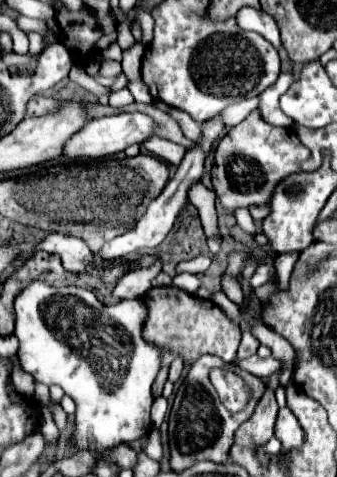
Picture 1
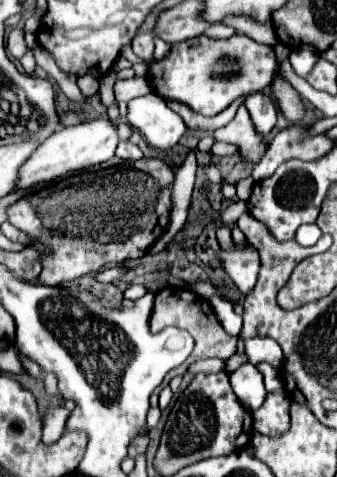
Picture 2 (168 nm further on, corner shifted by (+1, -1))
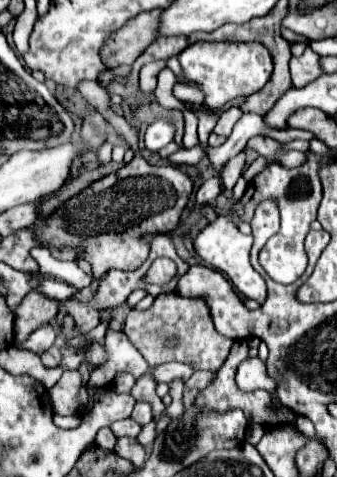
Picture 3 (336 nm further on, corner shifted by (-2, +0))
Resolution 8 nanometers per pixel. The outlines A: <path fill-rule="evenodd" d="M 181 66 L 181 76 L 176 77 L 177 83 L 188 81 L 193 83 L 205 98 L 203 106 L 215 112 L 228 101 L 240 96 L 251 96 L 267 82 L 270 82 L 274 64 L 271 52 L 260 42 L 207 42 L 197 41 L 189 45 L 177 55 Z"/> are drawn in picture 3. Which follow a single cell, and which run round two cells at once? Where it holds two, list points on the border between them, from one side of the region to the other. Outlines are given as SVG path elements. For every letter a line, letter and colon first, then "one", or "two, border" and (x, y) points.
A: one

